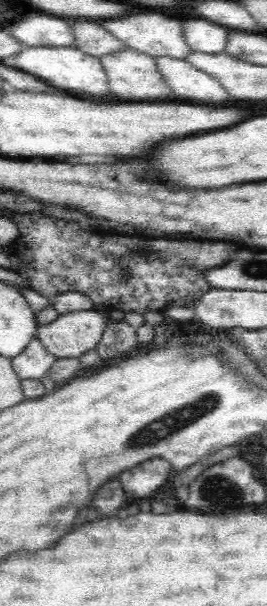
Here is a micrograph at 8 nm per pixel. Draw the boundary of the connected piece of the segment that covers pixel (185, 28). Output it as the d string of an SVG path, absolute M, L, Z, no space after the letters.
M208 19L182 21L182 36L191 50L218 54L224 52L227 28Z

